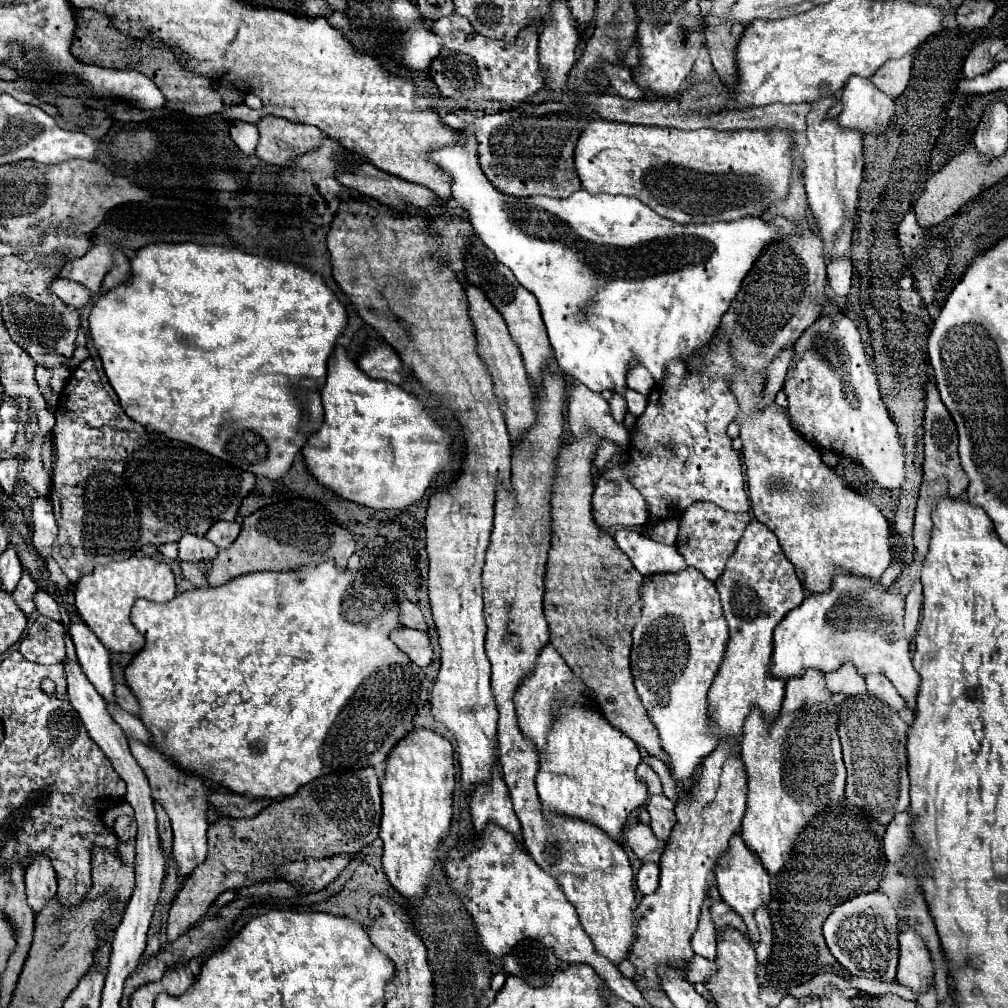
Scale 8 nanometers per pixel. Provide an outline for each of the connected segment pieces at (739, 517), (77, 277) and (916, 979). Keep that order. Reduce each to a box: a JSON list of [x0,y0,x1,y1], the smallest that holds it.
[[676,502,750,582],[60,244,112,296],[898,930,934,994]]

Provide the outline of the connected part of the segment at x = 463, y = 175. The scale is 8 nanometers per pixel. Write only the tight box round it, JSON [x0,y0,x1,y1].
[432,132,800,397]

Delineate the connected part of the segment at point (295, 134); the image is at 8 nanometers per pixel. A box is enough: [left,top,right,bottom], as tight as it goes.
[256,114,324,166]

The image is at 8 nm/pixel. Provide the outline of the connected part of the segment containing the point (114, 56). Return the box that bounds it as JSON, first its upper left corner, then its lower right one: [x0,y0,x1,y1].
[72,10,224,116]

